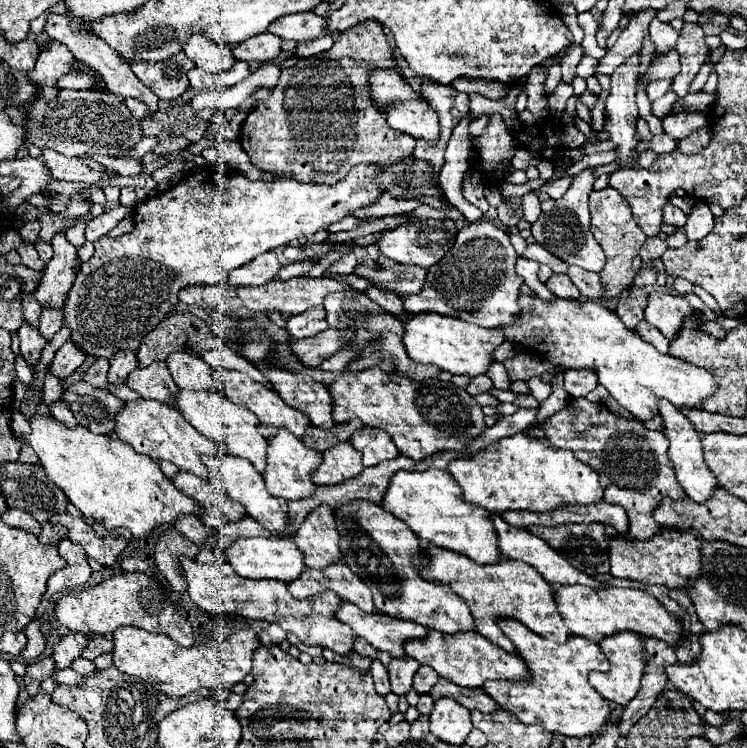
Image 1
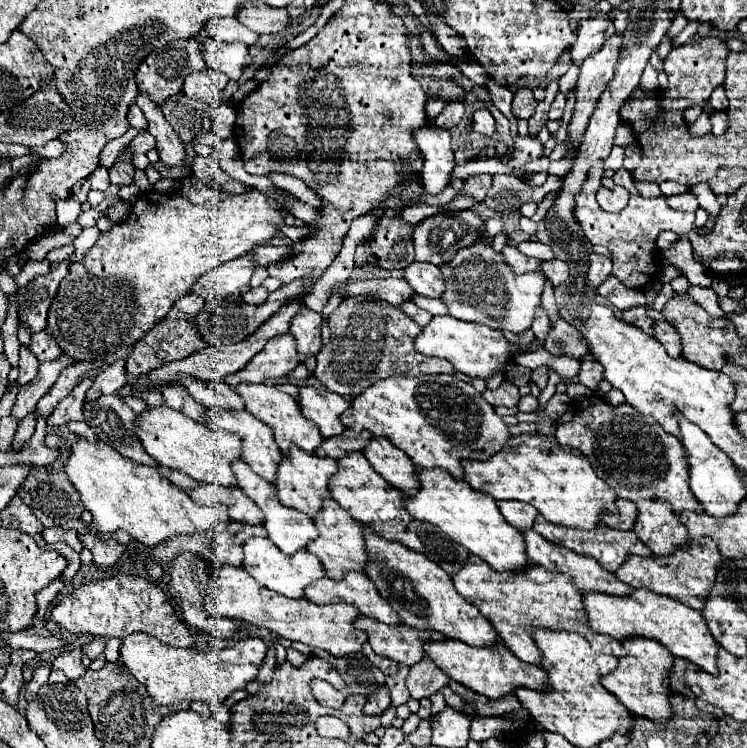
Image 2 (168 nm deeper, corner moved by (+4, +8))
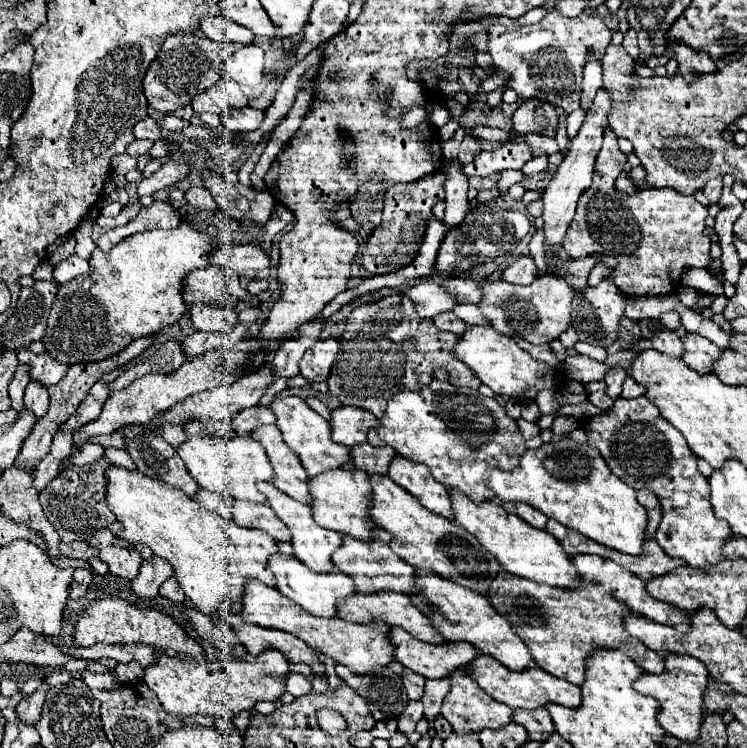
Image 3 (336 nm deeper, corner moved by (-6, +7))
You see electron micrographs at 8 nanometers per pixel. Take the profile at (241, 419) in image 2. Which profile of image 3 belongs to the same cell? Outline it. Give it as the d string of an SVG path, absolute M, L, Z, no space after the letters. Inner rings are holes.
M276 424L258 426L252 438L258 440L268 452L270 464L274 466L274 472L276 472L276 478L272 484L284 494L288 494L290 498L310 506L312 498L308 490L308 474L298 454L290 450L290 446L286 446L286 442L282 440L282 434L278 434L278 426Z

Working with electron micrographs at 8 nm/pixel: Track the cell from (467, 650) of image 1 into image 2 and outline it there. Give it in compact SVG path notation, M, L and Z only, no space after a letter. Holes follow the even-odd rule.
M444 639L444 641L428 641L424 643L424 653L440 667L450 679L462 683L464 687L472 689L474 693L486 695L490 699L498 699L506 693L512 693L516 687L528 687L528 689L550 689L546 673L542 667L528 665L514 657L512 651L508 651L500 641L490 647L470 647L462 641Z

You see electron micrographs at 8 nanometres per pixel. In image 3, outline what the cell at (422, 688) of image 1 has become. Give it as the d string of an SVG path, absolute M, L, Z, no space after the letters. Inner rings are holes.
M442 678L442 682L430 682L430 680L426 682L422 704L424 704L424 718L428 722L436 720L436 716L440 714L440 706L448 690L450 690L450 678Z

